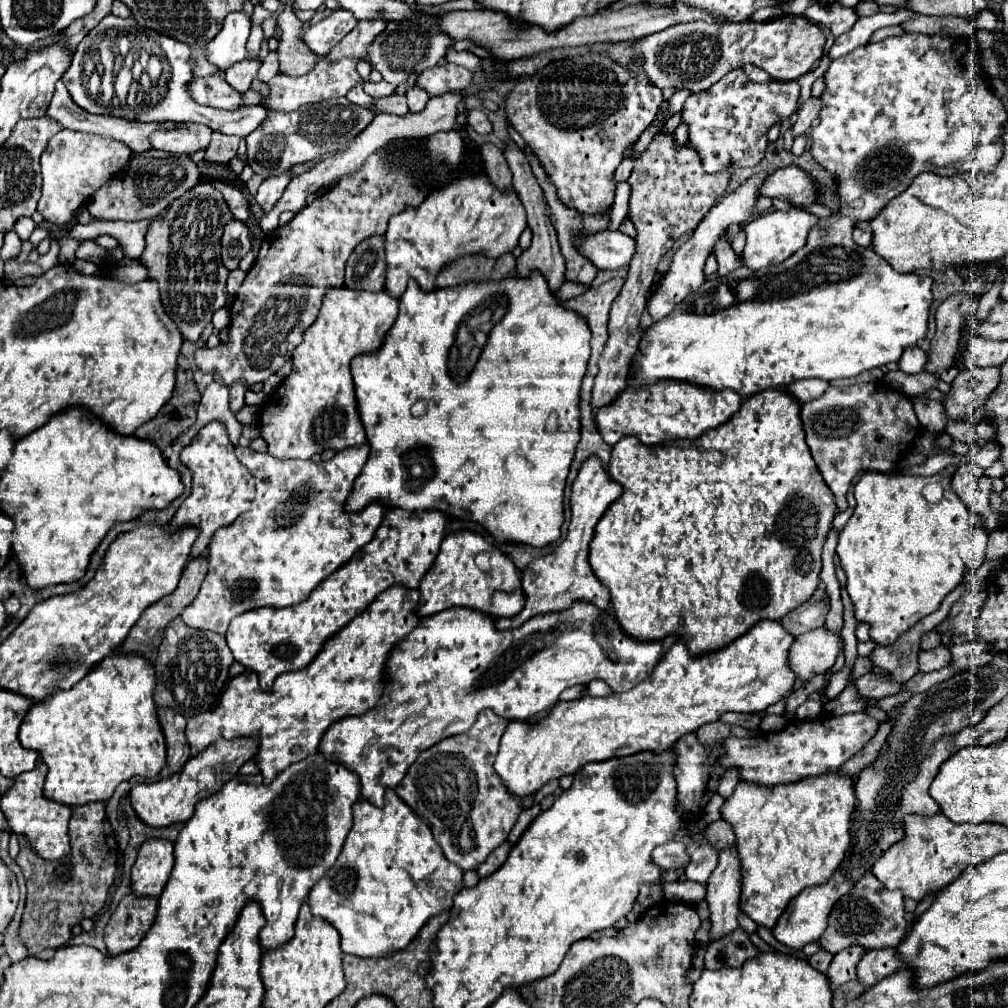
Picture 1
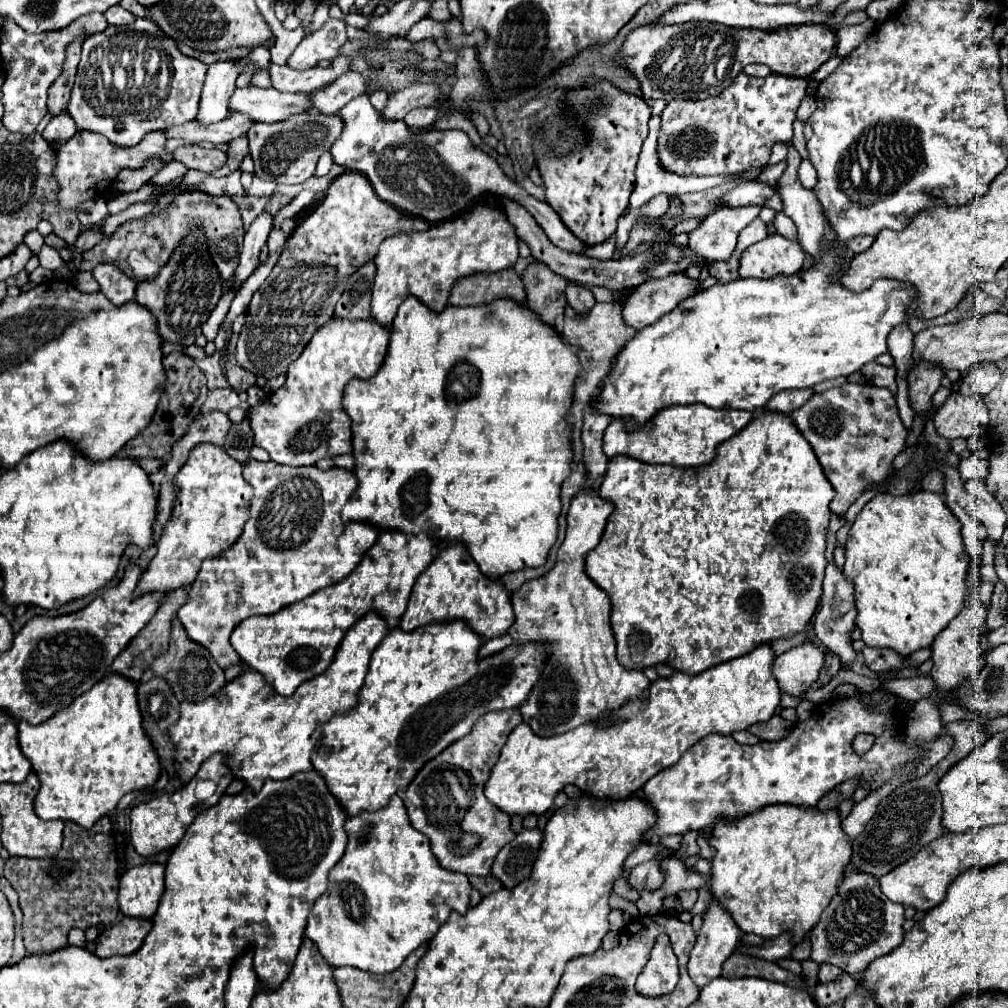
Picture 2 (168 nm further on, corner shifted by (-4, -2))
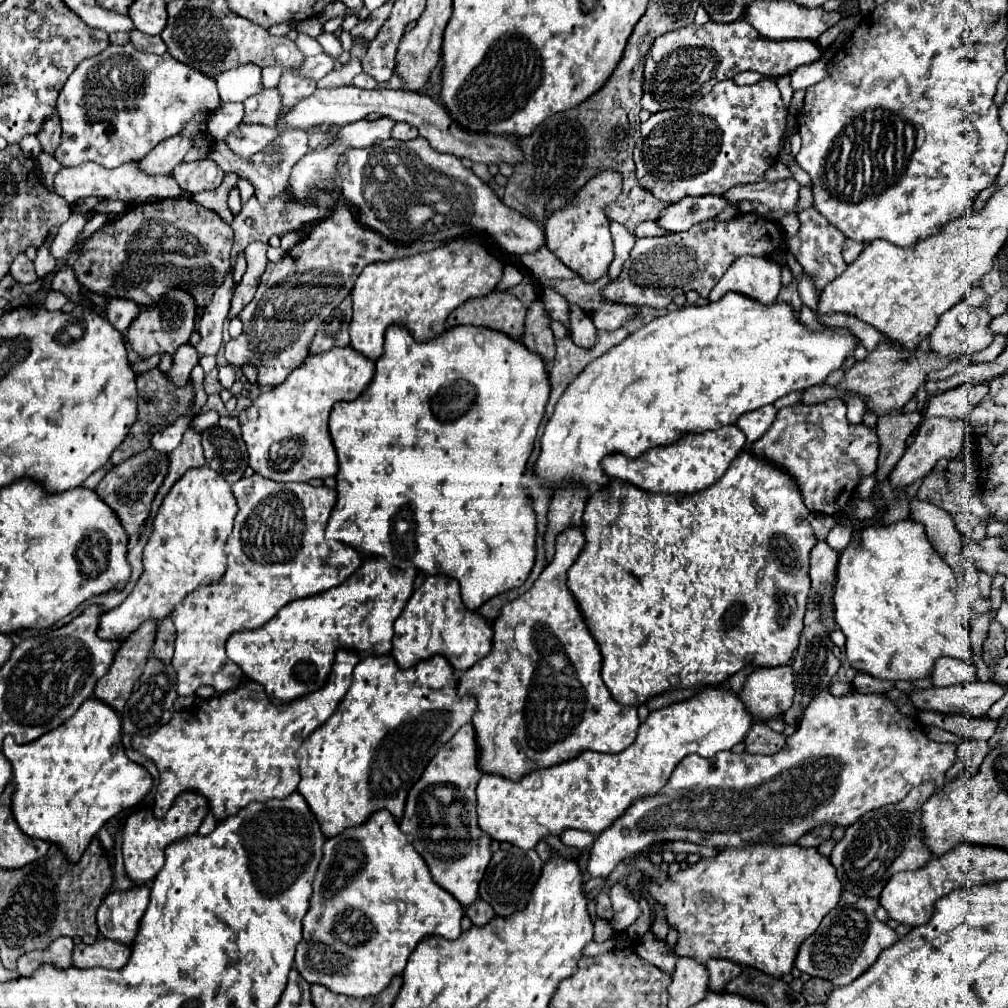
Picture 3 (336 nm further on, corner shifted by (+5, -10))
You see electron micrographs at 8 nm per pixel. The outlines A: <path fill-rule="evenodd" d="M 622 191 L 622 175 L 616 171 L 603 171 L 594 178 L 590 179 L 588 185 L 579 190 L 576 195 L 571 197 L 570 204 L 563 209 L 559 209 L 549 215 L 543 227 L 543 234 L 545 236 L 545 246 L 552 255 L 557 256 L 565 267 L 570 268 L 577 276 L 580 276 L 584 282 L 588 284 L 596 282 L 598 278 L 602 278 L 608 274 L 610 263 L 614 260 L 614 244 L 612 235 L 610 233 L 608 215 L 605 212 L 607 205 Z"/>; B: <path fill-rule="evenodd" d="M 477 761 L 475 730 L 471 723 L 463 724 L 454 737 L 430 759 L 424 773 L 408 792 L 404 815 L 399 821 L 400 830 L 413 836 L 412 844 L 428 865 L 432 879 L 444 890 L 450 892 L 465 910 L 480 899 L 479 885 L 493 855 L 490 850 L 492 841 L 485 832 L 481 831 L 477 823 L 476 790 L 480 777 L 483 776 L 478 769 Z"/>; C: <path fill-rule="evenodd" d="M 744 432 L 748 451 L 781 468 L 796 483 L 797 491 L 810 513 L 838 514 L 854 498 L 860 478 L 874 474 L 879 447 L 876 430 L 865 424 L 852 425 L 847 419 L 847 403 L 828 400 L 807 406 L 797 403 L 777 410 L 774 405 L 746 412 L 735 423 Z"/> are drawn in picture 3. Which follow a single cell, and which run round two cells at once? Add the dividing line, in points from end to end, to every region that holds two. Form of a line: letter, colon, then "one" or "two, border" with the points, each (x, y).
A: one
B: one
C: two, border (778, 410), (767, 430), (748, 445)

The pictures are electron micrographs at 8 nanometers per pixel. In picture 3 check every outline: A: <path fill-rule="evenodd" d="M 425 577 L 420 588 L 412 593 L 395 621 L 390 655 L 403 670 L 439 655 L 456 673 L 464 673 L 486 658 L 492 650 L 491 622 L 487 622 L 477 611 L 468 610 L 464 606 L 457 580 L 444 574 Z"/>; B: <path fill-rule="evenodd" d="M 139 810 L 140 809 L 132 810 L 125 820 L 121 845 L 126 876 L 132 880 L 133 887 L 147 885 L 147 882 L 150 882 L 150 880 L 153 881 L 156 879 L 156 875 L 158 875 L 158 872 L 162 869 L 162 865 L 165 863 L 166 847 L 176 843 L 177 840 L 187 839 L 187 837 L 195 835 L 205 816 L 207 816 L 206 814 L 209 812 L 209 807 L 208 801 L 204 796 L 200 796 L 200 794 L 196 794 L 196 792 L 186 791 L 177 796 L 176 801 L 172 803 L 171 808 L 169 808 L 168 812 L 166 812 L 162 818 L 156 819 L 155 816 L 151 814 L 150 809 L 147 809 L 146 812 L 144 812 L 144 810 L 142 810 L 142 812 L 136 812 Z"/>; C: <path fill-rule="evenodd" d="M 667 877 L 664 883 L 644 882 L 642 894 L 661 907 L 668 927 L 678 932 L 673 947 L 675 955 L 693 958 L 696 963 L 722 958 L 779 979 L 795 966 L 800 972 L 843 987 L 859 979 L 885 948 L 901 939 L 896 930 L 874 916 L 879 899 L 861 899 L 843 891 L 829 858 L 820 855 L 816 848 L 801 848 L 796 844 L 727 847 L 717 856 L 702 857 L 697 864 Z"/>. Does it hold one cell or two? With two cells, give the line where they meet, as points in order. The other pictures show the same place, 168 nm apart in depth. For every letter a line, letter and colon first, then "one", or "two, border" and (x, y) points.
A: one
B: one
C: two, border (842, 890), (839, 901), (798, 948), (794, 960), (795, 965)

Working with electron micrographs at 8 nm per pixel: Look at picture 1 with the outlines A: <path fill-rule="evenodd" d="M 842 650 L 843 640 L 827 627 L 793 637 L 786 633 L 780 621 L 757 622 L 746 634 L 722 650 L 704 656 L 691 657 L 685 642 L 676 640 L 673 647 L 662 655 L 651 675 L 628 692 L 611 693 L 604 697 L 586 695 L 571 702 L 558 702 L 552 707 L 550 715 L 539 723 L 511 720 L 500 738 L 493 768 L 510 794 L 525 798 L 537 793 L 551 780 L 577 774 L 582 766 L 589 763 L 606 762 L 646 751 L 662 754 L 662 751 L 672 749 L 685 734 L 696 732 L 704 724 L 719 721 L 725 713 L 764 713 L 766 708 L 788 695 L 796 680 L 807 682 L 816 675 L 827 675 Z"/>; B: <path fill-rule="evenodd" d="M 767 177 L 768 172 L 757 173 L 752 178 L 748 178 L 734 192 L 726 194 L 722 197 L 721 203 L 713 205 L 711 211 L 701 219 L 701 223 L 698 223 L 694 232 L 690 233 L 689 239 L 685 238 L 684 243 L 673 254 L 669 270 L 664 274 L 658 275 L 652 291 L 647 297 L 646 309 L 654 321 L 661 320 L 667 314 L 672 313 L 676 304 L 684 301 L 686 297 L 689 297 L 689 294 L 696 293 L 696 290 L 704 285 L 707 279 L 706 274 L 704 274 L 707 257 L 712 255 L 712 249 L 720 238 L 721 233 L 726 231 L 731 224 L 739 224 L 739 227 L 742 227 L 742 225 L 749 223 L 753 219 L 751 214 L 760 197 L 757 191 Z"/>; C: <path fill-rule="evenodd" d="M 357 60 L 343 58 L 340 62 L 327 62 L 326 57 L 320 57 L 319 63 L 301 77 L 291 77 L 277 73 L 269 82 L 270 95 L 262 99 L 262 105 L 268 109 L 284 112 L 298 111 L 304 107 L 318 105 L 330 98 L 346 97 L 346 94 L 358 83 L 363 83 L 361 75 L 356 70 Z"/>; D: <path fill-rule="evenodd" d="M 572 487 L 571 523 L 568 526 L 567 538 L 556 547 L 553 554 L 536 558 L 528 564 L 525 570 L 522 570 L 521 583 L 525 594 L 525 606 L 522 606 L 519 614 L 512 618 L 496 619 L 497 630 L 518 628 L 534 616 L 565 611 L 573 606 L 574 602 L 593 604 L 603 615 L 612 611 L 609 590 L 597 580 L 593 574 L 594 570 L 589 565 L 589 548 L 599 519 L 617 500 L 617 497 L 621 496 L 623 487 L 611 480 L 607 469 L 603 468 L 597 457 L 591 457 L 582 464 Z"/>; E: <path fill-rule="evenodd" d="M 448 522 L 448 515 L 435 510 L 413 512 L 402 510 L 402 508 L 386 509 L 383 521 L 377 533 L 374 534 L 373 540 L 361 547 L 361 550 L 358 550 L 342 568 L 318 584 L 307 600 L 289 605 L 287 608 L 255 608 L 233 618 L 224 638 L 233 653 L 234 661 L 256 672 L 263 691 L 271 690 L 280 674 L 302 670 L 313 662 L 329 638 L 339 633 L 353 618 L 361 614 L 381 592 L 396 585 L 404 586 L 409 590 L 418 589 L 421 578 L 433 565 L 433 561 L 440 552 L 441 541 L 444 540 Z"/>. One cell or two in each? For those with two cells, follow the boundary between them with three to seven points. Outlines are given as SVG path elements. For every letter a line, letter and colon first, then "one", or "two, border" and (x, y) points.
A: two, border (794, 637), (788, 648), (787, 663), (795, 674), (796, 679)
B: one
C: one
D: one
E: one

